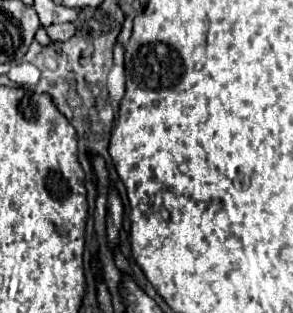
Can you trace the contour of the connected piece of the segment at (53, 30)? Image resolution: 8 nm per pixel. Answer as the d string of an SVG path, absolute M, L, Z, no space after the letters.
M73 23L53 24L45 27L45 30L53 42L69 41L77 33L77 29L75 29Z

